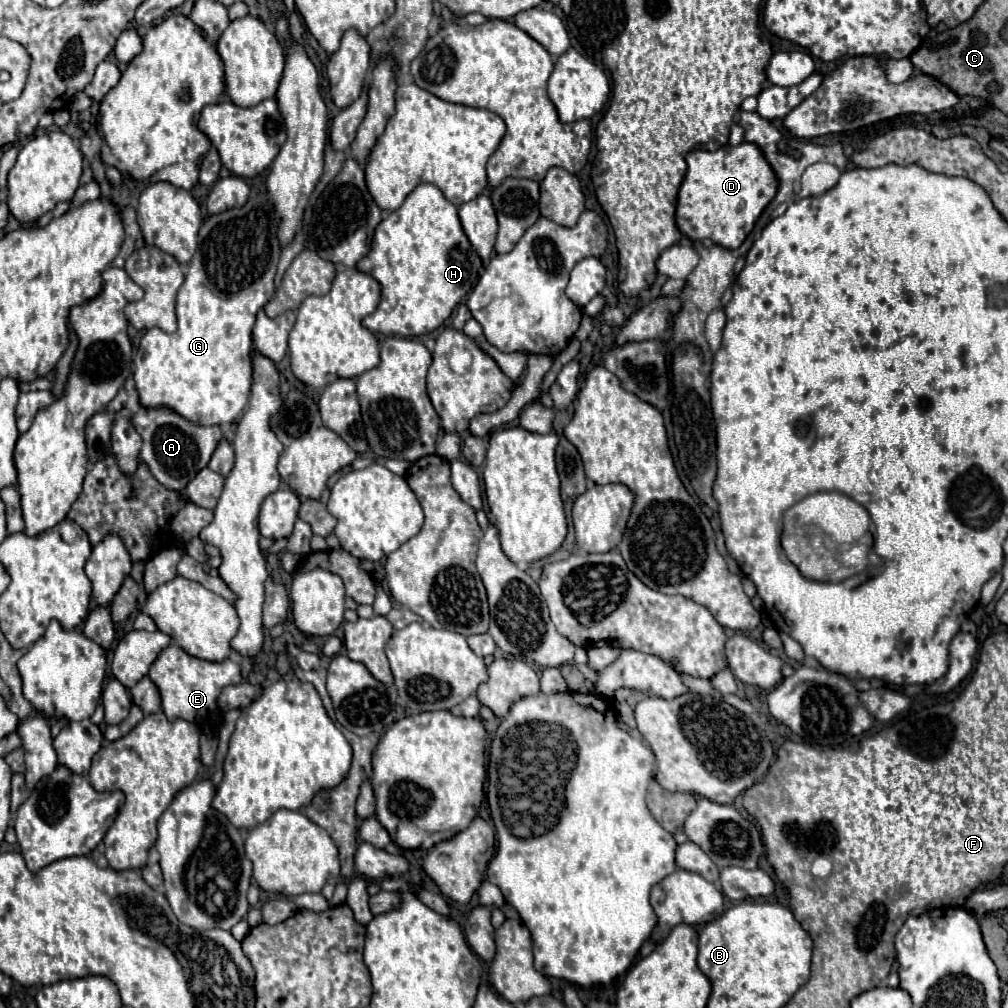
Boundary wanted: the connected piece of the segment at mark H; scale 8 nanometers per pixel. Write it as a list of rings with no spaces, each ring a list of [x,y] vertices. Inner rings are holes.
[[[419,183],[405,199],[405,203],[397,209],[397,211],[391,211],[377,227],[375,227],[375,233],[373,233],[373,239],[371,239],[371,251],[355,265],[359,271],[371,275],[373,279],[379,281],[381,285],[381,303],[377,305],[377,309],[367,315],[363,319],[363,325],[369,329],[369,331],[375,331],[375,333],[385,333],[385,335],[401,335],[401,337],[417,337],[417,335],[425,335],[425,333],[431,333],[435,331],[439,325],[445,323],[445,319],[451,315],[451,311],[459,305],[459,301],[471,293],[473,285],[477,283],[479,279],[479,269],[481,269],[481,259],[477,255],[477,251],[469,245],[469,239],[465,237],[463,229],[461,229],[461,223],[459,223],[459,217],[457,217],[457,207],[445,199],[445,195],[433,185],[433,183]]]

